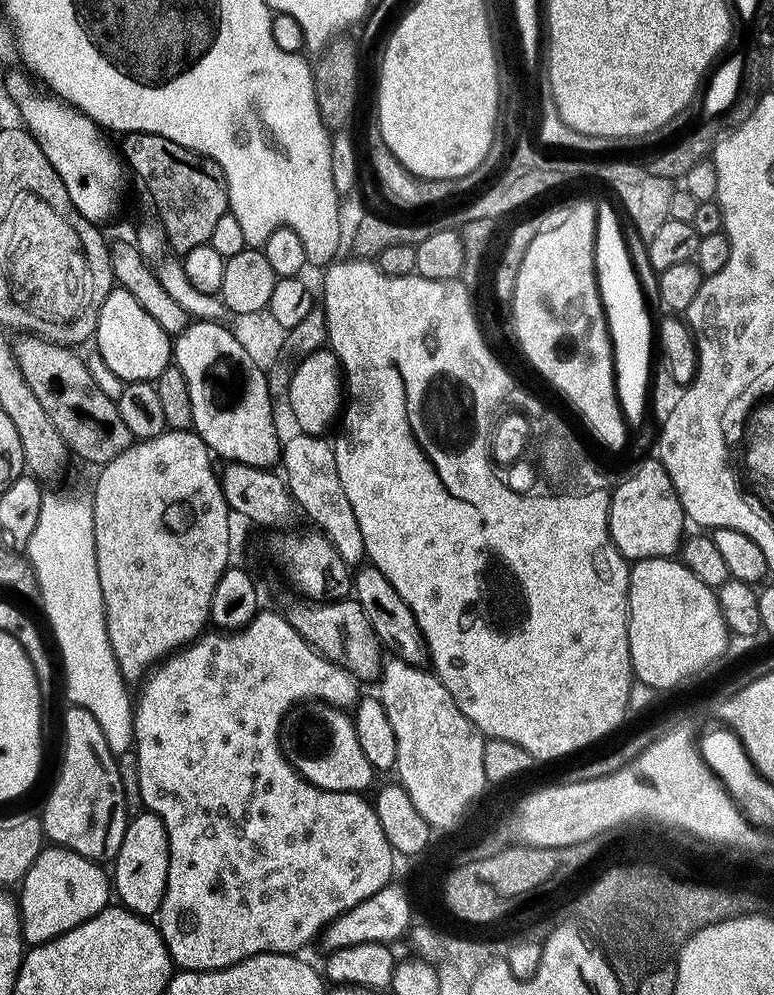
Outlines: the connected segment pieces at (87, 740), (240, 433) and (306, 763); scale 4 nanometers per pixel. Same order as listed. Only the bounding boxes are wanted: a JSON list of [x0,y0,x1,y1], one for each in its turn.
[[42,707,130,862],[172,322,282,469],[282,702,374,793]]

